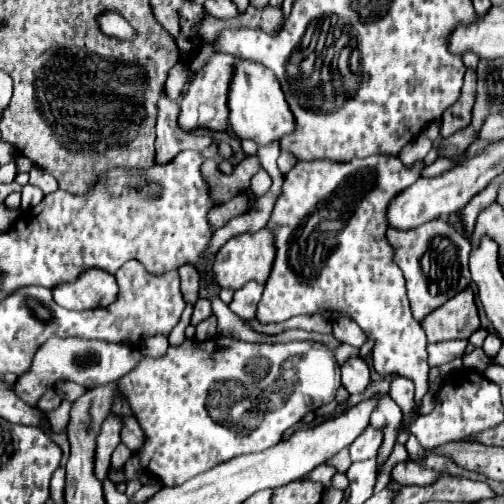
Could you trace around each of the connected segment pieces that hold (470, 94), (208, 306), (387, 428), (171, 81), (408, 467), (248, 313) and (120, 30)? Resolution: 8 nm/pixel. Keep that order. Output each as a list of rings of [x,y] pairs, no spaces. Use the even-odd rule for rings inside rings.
[[[468,69],[466,77],[464,77],[464,87],[462,87],[460,99],[442,115],[440,135],[444,139],[470,125],[470,113],[472,113],[474,97],[476,97],[476,73],[472,69]]]
[[[204,299],[204,303],[194,305],[194,313],[192,313],[192,325],[198,325],[200,321],[204,321],[206,317],[210,317],[212,313],[212,301]]]
[[[382,395],[380,401],[378,401],[378,407],[376,411],[372,413],[370,417],[370,425],[374,429],[384,429],[384,441],[380,445],[380,453],[376,457],[376,463],[378,463],[378,473],[382,471],[384,463],[388,461],[390,453],[392,453],[392,447],[396,443],[396,435],[398,435],[398,425],[402,421],[402,411],[400,407],[388,397],[388,395]]]
[[[178,61],[170,73],[168,73],[168,81],[166,81],[166,93],[168,97],[172,97],[172,101],[178,101],[182,89],[184,89],[184,83],[186,83],[186,63],[184,61]]]
[[[402,461],[396,463],[392,469],[392,481],[396,481],[398,485],[430,485],[436,479],[436,471],[424,469],[422,465],[414,463],[414,461]]]
[[[248,283],[248,285],[244,285],[242,289],[238,289],[234,293],[234,299],[232,299],[232,303],[228,307],[236,315],[240,315],[242,319],[250,321],[256,315],[256,307],[260,303],[262,291],[264,291],[264,285],[260,285],[260,283]]]
[[[104,11],[104,13],[100,13],[100,17],[96,17],[96,21],[98,21],[104,35],[110,35],[116,39],[136,37],[136,31],[132,29],[132,25],[128,25],[128,21],[124,17],[120,17],[120,13]]]

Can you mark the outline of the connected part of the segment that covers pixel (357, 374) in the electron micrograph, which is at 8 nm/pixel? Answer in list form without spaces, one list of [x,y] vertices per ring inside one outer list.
[[[354,357],[342,365],[342,385],[346,387],[350,395],[364,393],[370,381],[372,377],[370,377],[370,367],[366,365],[366,361]]]

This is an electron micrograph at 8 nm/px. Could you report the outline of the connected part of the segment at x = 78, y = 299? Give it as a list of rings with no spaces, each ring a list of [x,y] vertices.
[[[86,269],[86,273],[82,273],[76,281],[70,281],[68,285],[56,285],[52,295],[60,307],[70,311],[84,311],[114,303],[118,285],[114,275],[104,273],[104,269]]]

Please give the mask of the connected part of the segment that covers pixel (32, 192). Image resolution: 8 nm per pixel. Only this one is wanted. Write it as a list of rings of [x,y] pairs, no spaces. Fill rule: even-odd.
[[[28,183],[28,185],[22,189],[22,209],[36,207],[36,205],[42,201],[42,197],[44,197],[42,189],[38,189],[38,187],[34,187],[34,185]]]

